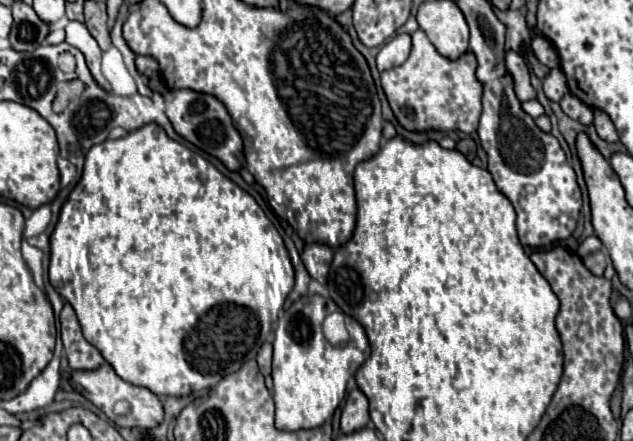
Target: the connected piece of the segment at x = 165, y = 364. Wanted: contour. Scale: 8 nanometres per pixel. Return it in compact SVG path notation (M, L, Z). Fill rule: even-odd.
M148 123L136 131L130 131L122 139L106 139L88 151L82 179L72 189L60 211L56 229L50 235L50 283L74 307L86 341L102 353L102 357L124 381L146 387L156 395L186 395L190 391L216 385L222 377L238 371L246 361L256 357L260 345L266 341L272 329L272 323L278 319L288 293L294 287L294 269L280 233L268 221L258 203L236 183L224 177L210 161L190 151L186 145L170 139L160 125Z

